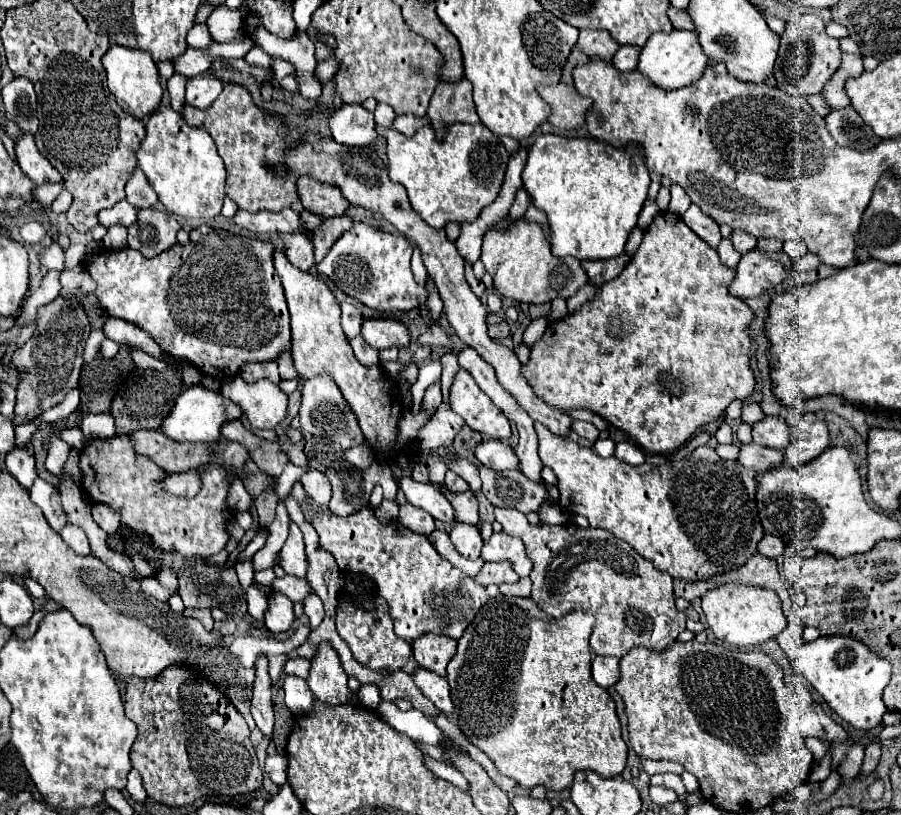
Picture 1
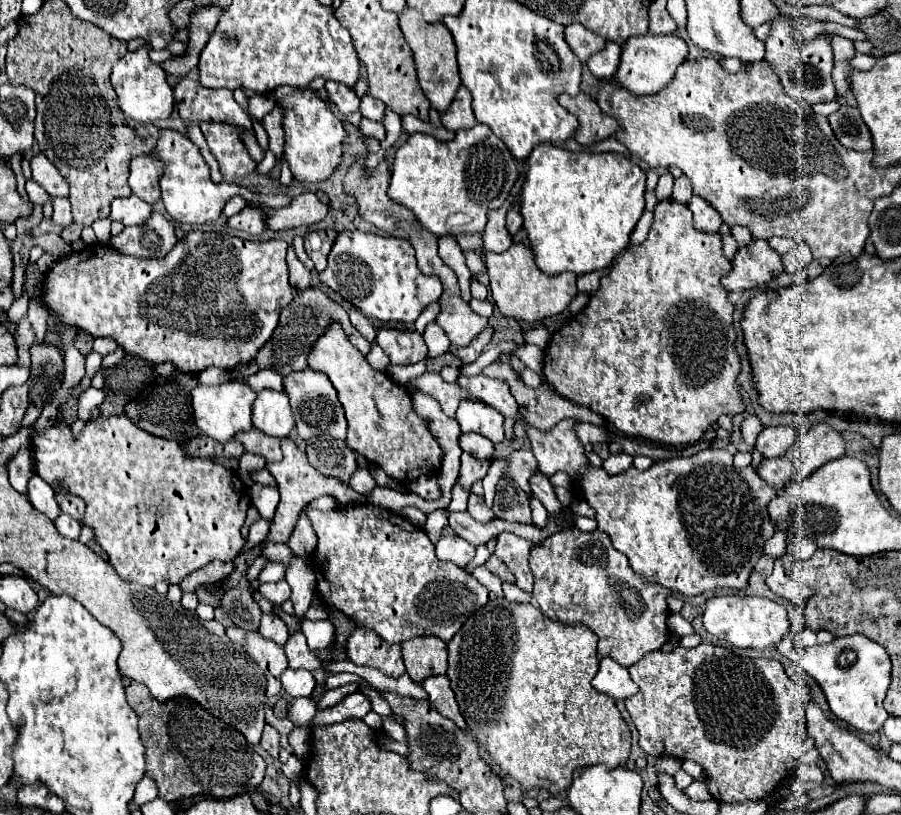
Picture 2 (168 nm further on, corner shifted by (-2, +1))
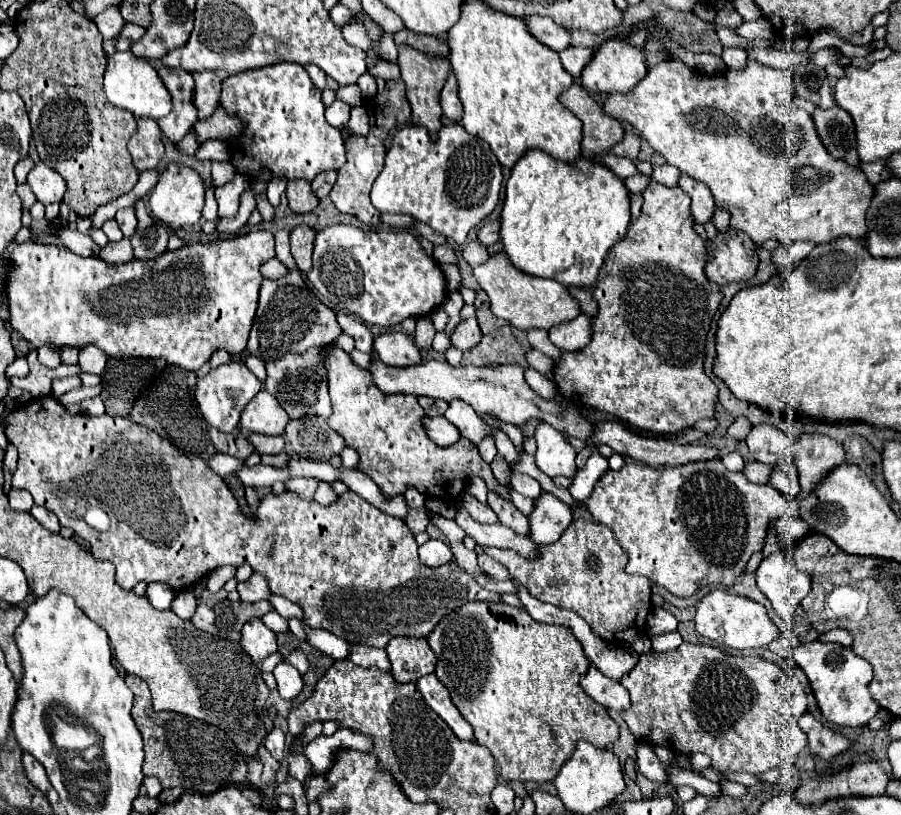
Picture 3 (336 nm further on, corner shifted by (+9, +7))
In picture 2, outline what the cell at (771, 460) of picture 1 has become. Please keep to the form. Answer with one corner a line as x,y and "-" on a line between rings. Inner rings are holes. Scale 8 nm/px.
774,457
774,459
764,459
758,467
756,473
770,483
772,487
776,487
778,491
786,485
786,481
792,477
794,473
794,465
788,457

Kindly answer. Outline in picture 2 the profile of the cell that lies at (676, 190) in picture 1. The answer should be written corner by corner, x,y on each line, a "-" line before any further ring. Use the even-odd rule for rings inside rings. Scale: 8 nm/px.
682,175
682,177
680,177
680,179
676,179
676,183
674,183
674,193
672,193
672,199
674,199
674,201
680,201
680,203
684,203
684,205
688,205
690,197
692,197
692,187
690,187
690,181

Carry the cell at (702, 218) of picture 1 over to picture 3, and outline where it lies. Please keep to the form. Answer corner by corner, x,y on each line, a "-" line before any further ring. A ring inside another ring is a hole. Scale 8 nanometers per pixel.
689,175
679,177
679,187
691,197
691,215
693,215
695,223
707,223
713,217
713,209
715,209
709,187
705,187
705,183
701,183

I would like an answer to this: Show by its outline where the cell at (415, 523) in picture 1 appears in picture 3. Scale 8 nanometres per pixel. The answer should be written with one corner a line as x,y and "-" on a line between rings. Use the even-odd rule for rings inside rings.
317,415
291,419
285,427
285,437
301,459
329,461
331,455
341,453
345,447
345,439
341,439
341,435
337,435
327,421

